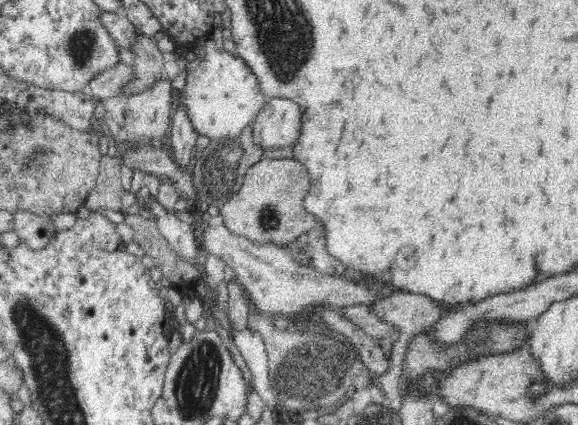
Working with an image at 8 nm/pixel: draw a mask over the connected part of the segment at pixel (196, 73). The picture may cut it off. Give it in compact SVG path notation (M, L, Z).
M213 29L209 33L205 57L194 71L187 70L185 87L175 95L175 102L178 105L185 103L191 124L198 135L207 136L211 141L221 139L227 145L234 144L246 127L253 124L268 97L261 92L259 78L247 66L247 62L239 54L224 50L219 32L218 29Z

